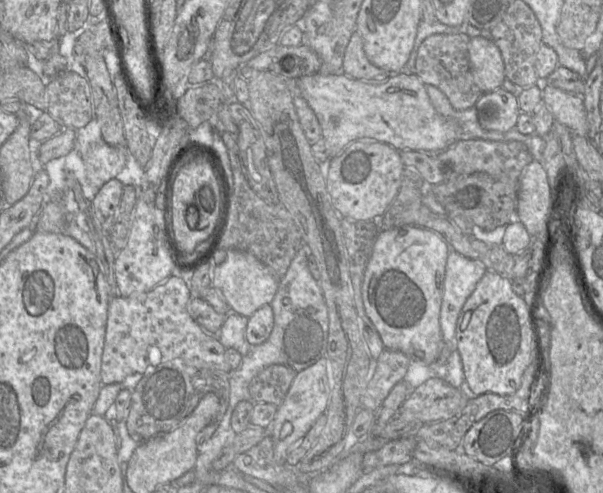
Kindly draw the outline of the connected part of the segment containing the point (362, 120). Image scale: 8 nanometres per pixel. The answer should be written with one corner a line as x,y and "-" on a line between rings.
402,72
390,74
389,78
379,85
363,83
361,80
351,78
344,73
328,75
316,73
312,75
302,76
296,81
301,95
307,101
311,109
314,111
320,123
322,129
322,137
325,141
325,146
329,154
329,160
340,154
349,144
362,138
372,138
377,140
378,142
389,144
398,151
416,150
428,153
438,153
444,151
457,140
460,140
460,128
458,127
457,123
453,120
447,119
436,111
427,94
425,85
416,74
404,74

